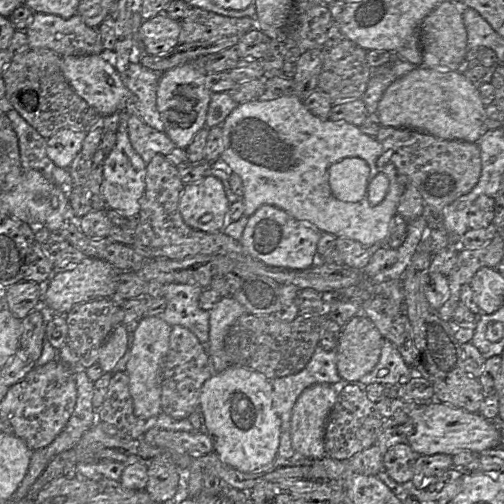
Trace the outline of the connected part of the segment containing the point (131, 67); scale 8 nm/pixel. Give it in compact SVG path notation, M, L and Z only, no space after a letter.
M130 62L121 75L125 86L132 94L131 112L136 113L144 123L164 132L164 124L157 109L157 88L164 72L152 70L138 62Z

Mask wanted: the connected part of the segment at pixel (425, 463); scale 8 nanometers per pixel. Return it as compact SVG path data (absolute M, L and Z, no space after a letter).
M420 455L414 464L411 482L416 489L427 488L452 467L452 455Z

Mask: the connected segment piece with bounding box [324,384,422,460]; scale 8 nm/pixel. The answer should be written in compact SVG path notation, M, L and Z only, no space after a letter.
M347 384L338 394L326 422L325 457L344 460L370 448L386 429L408 422L411 413L419 405L422 404L389 396L379 401L372 401L367 397L364 388L358 384Z

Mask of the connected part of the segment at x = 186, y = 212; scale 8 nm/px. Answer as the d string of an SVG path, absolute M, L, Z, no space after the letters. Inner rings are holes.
M213 175L185 184L179 201L184 222L194 229L209 233L222 231L225 224L232 222L228 214L229 206L221 180ZM205 214L212 215L207 223L201 222Z

